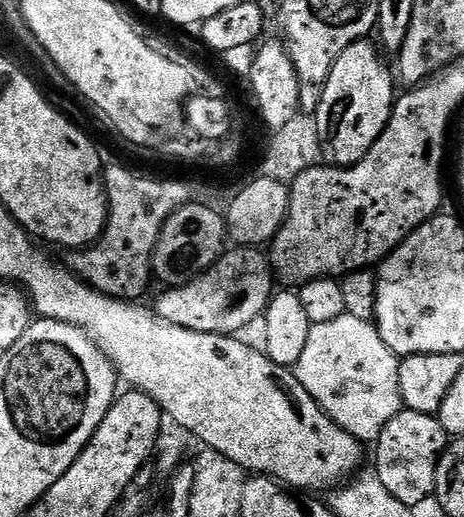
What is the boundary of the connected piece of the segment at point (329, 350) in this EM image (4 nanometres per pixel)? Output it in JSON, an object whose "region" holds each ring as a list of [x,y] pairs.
{"region":[[[344,315],[335,318],[335,322],[312,325],[307,346],[296,364],[295,375],[303,390],[307,390],[307,394],[311,394],[318,406],[339,427],[347,430],[347,434],[362,442],[375,442],[379,434],[383,434],[383,426],[403,410],[399,390],[400,369],[401,360],[389,349],[387,342],[383,342],[376,323]]]}

